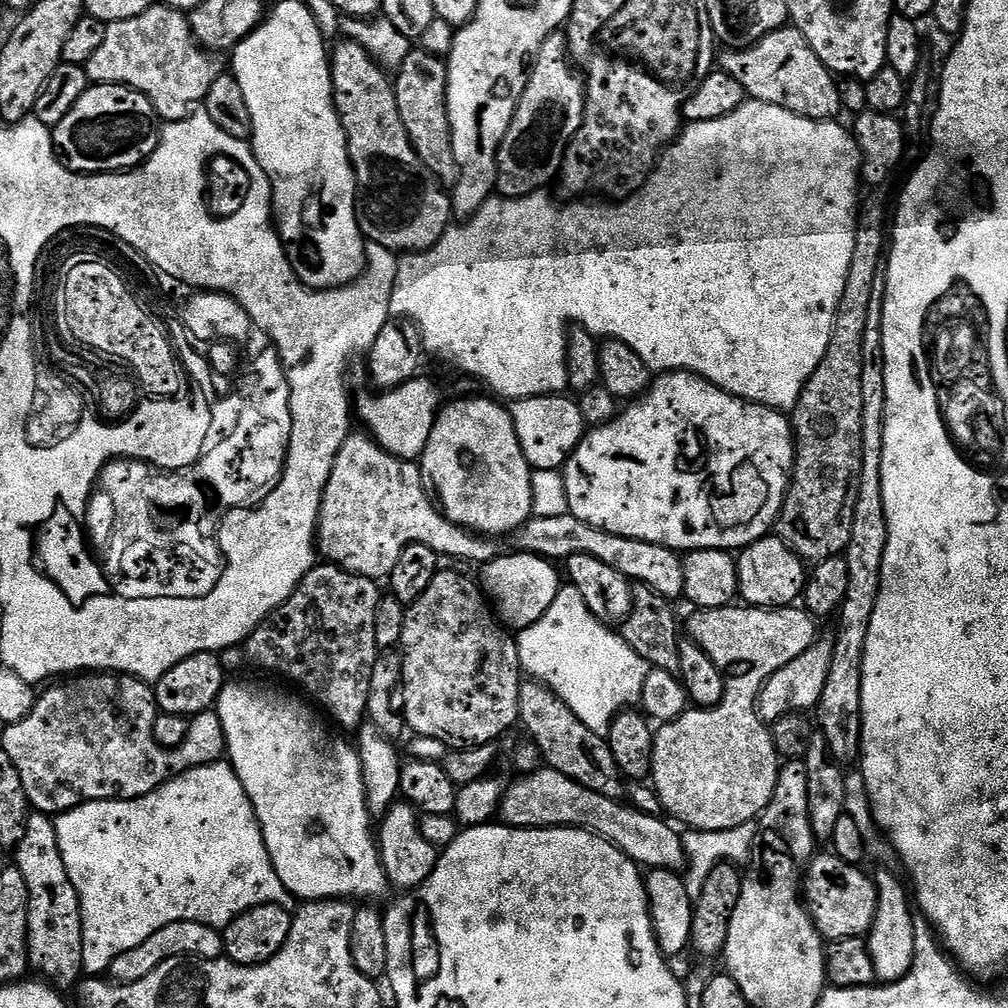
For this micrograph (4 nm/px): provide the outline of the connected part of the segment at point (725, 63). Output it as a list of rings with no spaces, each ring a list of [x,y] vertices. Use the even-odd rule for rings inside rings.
[[[785,26],[766,34],[757,44],[751,44],[749,48],[738,48],[728,50],[723,53],[725,56],[719,57],[719,67],[726,74],[738,78],[742,82],[745,93],[751,99],[761,100],[774,106],[782,106],[782,110],[790,110],[799,116],[805,116],[811,120],[830,120],[835,121],[836,116],[842,112],[839,100],[837,77],[829,72],[828,68],[814,54],[810,42],[794,26]]]

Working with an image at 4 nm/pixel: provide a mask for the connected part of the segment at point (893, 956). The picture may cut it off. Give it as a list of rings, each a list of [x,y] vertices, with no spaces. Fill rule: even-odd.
[[[880,870],[873,875],[876,883],[876,910],[871,930],[866,939],[871,957],[874,958],[877,981],[892,983],[900,981],[912,969],[916,957],[916,935],[913,922],[915,920],[907,887],[890,870]]]

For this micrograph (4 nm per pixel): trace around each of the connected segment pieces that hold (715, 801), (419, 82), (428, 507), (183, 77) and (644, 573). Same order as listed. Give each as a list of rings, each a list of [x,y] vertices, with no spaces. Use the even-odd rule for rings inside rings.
[[[729,606],[727,608],[701,608],[699,610],[693,611],[691,614],[692,617],[688,620],[688,632],[686,632],[687,639],[692,640],[698,646],[702,646],[702,650],[706,650],[706,654],[710,654],[710,658],[714,662],[714,666],[718,666],[718,670],[724,675],[724,697],[722,698],[722,702],[719,704],[717,708],[696,708],[695,710],[689,710],[683,712],[677,720],[671,720],[668,724],[660,724],[658,731],[656,732],[656,741],[654,742],[654,758],[652,759],[652,774],[650,777],[650,784],[651,787],[655,788],[656,796],[660,799],[660,805],[663,806],[665,813],[673,821],[681,820],[682,823],[688,824],[684,825],[687,826],[689,829],[692,830],[699,830],[702,832],[721,832],[722,830],[730,830],[734,826],[742,826],[743,824],[751,824],[753,821],[759,817],[760,813],[766,810],[766,806],[770,802],[770,798],[772,797],[772,786],[774,783],[774,776],[773,773],[770,771],[768,772],[752,772],[752,756],[748,751],[752,748],[752,716],[754,720],[754,713],[757,711],[758,708],[758,701],[760,699],[760,692],[764,689],[764,684],[768,681],[771,676],[774,675],[775,672],[778,670],[782,670],[782,666],[786,666],[786,662],[790,662],[794,658],[798,658],[798,654],[802,654],[806,651],[806,649],[814,643],[818,638],[818,631],[816,632],[816,624],[817,621],[813,619],[813,617],[809,616],[807,611],[803,607],[800,606],[789,606],[787,608],[753,608],[751,606],[744,607],[739,606],[740,608],[736,608],[737,606]]]
[[[420,46],[413,47],[399,66],[394,76],[396,89],[396,105],[402,114],[402,126],[406,126],[406,134],[426,170],[440,181],[441,185],[451,186],[456,183],[458,169],[454,158],[454,142],[450,130],[450,114],[448,113],[448,66],[443,59],[440,60],[432,52],[423,52]]]
[[[349,434],[338,450],[338,458],[334,458],[334,466],[330,470],[330,478],[326,482],[324,497],[320,503],[320,523],[316,526],[316,538],[319,555],[327,563],[337,564],[347,572],[379,581],[392,575],[402,550],[408,544],[425,544],[433,548],[441,558],[457,556],[460,560],[473,560],[476,566],[490,563],[501,555],[499,539],[473,534],[467,528],[452,524],[442,515],[428,489],[424,487],[424,479],[420,477],[420,469],[415,463],[401,463],[381,448],[371,435],[363,435]]]
[[[156,2],[138,18],[126,18],[108,25],[106,42],[94,53],[94,58],[86,66],[88,79],[92,84],[124,84],[142,93],[154,106],[156,115],[164,122],[185,120],[197,106],[203,105],[210,86],[222,75],[222,68],[213,53],[196,43],[196,36],[188,24],[185,13],[178,8],[170,8],[167,3]]]
[[[571,514],[558,518],[533,515],[517,532],[511,533],[511,540],[511,547],[517,553],[541,556],[551,562],[566,562],[574,554],[590,554],[590,558],[606,562],[606,566],[618,570],[618,574],[627,576],[629,581],[644,584],[673,602],[679,601],[684,594],[684,561],[681,553],[666,546],[610,534]]]

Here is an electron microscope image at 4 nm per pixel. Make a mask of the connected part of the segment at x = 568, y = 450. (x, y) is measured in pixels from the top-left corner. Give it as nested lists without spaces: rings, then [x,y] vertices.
[[[571,395],[531,396],[511,401],[512,425],[518,434],[522,454],[528,467],[536,472],[554,472],[563,469],[572,457],[573,450],[580,445],[586,431],[586,421],[579,403]]]

